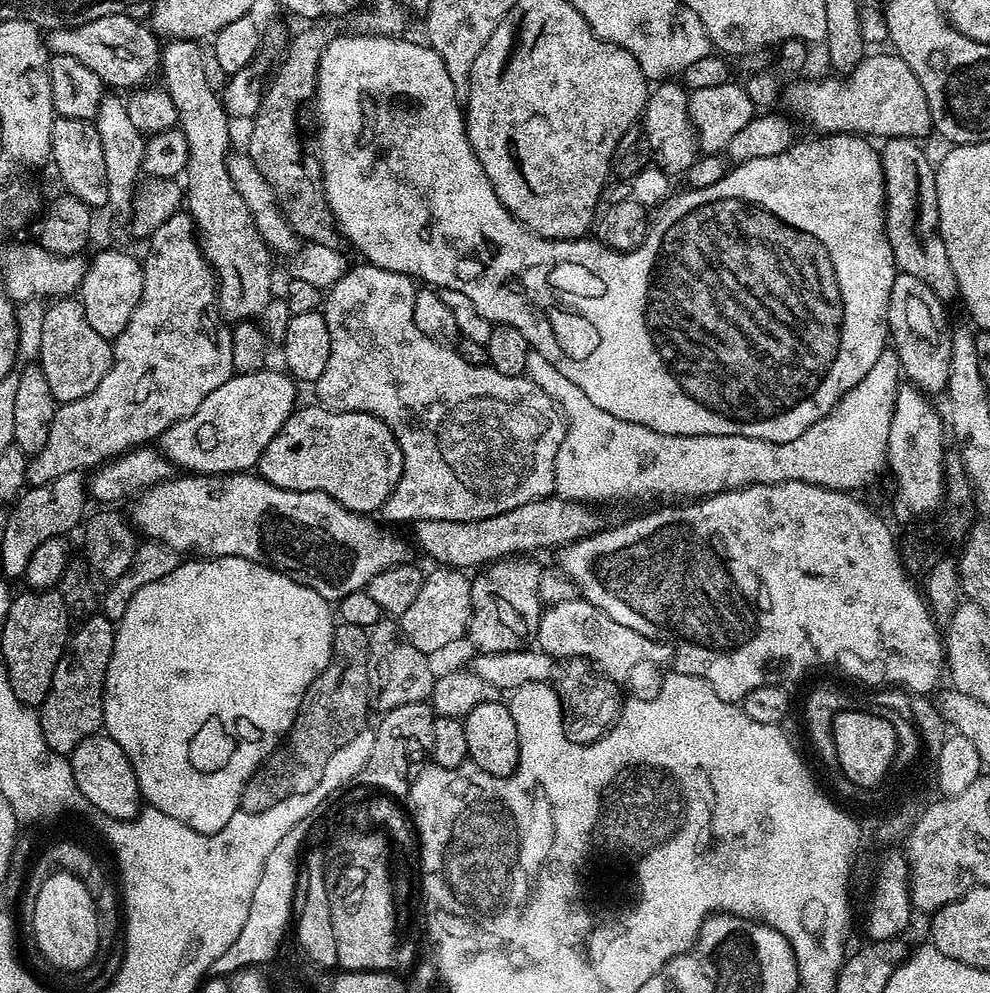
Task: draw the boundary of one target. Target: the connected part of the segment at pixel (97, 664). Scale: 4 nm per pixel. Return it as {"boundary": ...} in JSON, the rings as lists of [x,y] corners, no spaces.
{"boundary":[[[103,614],[87,617],[80,629],[68,637],[62,658],[54,666],[54,682],[46,698],[38,706],[40,732],[46,738],[50,750],[71,754],[82,738],[90,738],[101,731],[104,722],[104,683],[106,666],[114,650],[116,626]]]}

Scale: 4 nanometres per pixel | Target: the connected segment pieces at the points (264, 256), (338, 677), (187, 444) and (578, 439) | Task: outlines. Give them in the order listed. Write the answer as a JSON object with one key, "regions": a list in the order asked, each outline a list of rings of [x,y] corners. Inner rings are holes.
{"regions":[[[[169,39],[160,53],[158,72],[161,77],[164,75],[162,87],[170,94],[174,110],[178,110],[178,129],[189,146],[186,211],[196,224],[200,249],[204,251],[208,265],[216,276],[216,299],[220,313],[228,322],[248,322],[260,318],[256,316],[263,317],[268,311],[268,303],[274,298],[274,256],[227,170],[230,117],[224,108],[221,93],[212,89],[212,80],[208,77],[209,61],[205,49],[203,52],[199,47],[201,45],[194,40]]],[[[343,622],[337,623],[332,630],[332,660],[314,678],[312,685],[302,698],[302,706],[298,710],[292,729],[284,737],[275,750],[267,753],[263,764],[266,774],[274,774],[274,802],[282,802],[282,798],[290,798],[290,794],[306,794],[322,779],[322,773],[328,768],[334,750],[342,750],[354,734],[358,734],[369,723],[368,712],[368,633],[358,626],[350,626]]],[[[287,371],[251,372],[250,374],[234,374],[218,390],[206,394],[206,402],[194,410],[186,418],[174,422],[158,437],[159,451],[164,453],[168,463],[188,474],[203,474],[205,476],[223,476],[230,472],[247,472],[255,469],[260,463],[262,454],[270,442],[274,442],[274,434],[282,430],[286,418],[290,418],[298,407],[296,401],[297,381],[288,375]]],[[[535,350],[529,351],[528,357],[526,358],[526,366],[528,367],[526,373],[528,379],[533,380],[538,386],[542,386],[542,390],[546,394],[550,394],[550,398],[556,401],[564,413],[564,419],[568,426],[562,446],[558,450],[558,458],[556,459],[556,492],[559,493],[563,499],[579,500],[581,502],[616,500],[619,496],[624,500],[630,499],[631,496],[684,496],[680,498],[703,498],[706,496],[714,496],[717,492],[729,492],[731,488],[745,488],[751,484],[781,484],[782,482],[810,482],[814,486],[833,488],[836,492],[856,490],[852,488],[860,488],[863,484],[870,483],[880,471],[882,473],[885,471],[886,461],[888,459],[890,420],[894,418],[894,402],[896,401],[898,390],[902,386],[900,359],[896,356],[895,351],[886,350],[877,360],[872,361],[870,374],[866,374],[862,378],[862,382],[858,382],[858,386],[851,388],[851,390],[836,403],[835,410],[823,416],[818,422],[814,422],[814,426],[810,426],[810,430],[806,430],[806,434],[794,438],[794,442],[775,444],[774,442],[766,442],[758,438],[742,438],[741,436],[675,436],[674,434],[658,434],[646,426],[638,426],[634,422],[626,422],[622,418],[614,418],[614,414],[606,414],[606,410],[598,410],[598,406],[594,406],[594,402],[590,402],[590,398],[586,398],[585,392],[578,386],[574,386],[574,382],[570,382],[570,378],[565,378],[558,370],[554,370],[554,366],[546,360],[544,353]]]]}

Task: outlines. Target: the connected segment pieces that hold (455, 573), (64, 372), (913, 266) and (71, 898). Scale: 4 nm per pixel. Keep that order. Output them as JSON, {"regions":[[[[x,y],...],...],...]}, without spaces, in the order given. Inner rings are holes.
{"regions":[[[[436,566],[433,569],[433,572],[429,571],[425,575],[422,590],[418,590],[418,598],[414,598],[413,605],[406,609],[406,614],[398,617],[400,629],[403,630],[404,637],[410,642],[410,646],[418,646],[418,650],[422,650],[425,654],[440,652],[443,648],[458,643],[460,639],[463,641],[468,631],[468,623],[472,613],[472,603],[470,602],[471,579],[459,568]]],[[[56,298],[44,310],[38,363],[42,374],[46,374],[46,382],[50,382],[50,394],[54,394],[57,405],[74,402],[86,398],[106,378],[112,365],[112,344],[90,327],[79,299]]],[[[894,138],[884,140],[879,149],[884,167],[884,233],[888,236],[897,269],[926,282],[940,300],[951,302],[959,297],[960,291],[954,278],[954,266],[950,266],[950,257],[946,255],[946,242],[942,242],[940,233],[936,170],[920,146],[915,140]]],[[[55,872],[40,881],[30,927],[37,950],[54,967],[76,972],[95,958],[100,948],[100,920],[92,900],[95,900],[94,893],[88,889],[87,883],[69,872]]]]}

